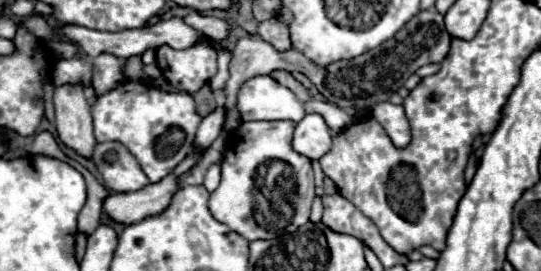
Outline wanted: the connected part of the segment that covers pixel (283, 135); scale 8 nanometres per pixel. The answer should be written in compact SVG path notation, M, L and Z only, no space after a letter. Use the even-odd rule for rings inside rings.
M243 121L227 141L221 185L209 197L211 215L247 241L275 239L309 221L315 199L311 159L291 147L293 121Z

